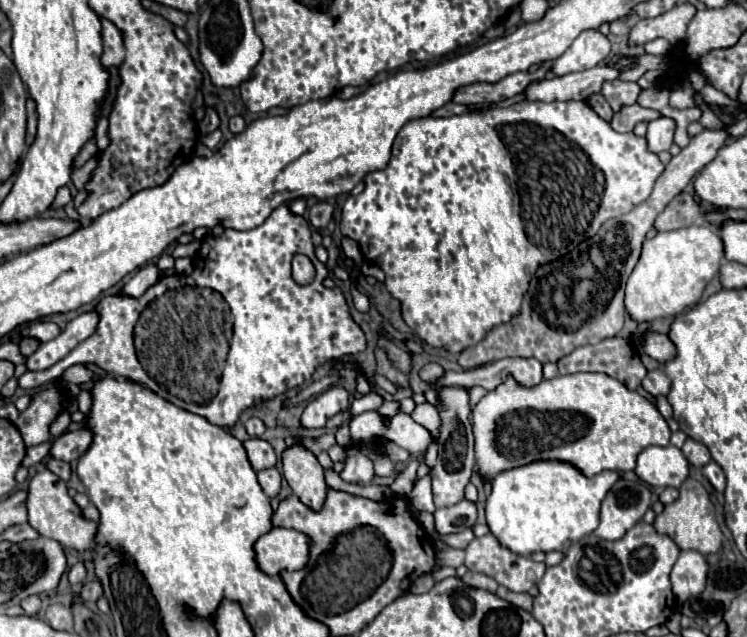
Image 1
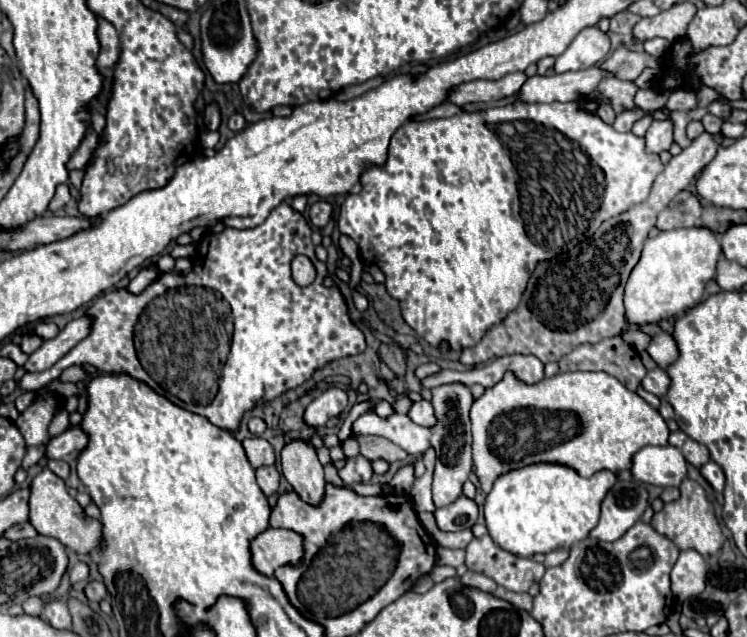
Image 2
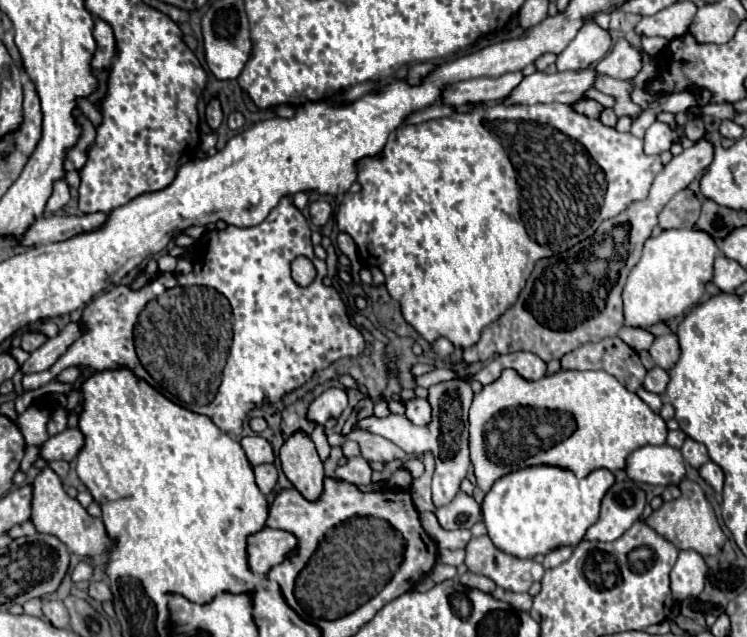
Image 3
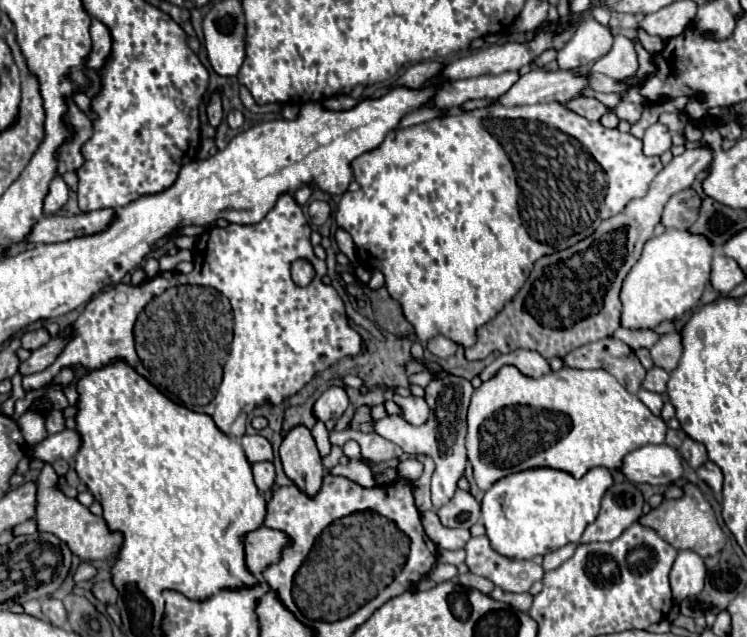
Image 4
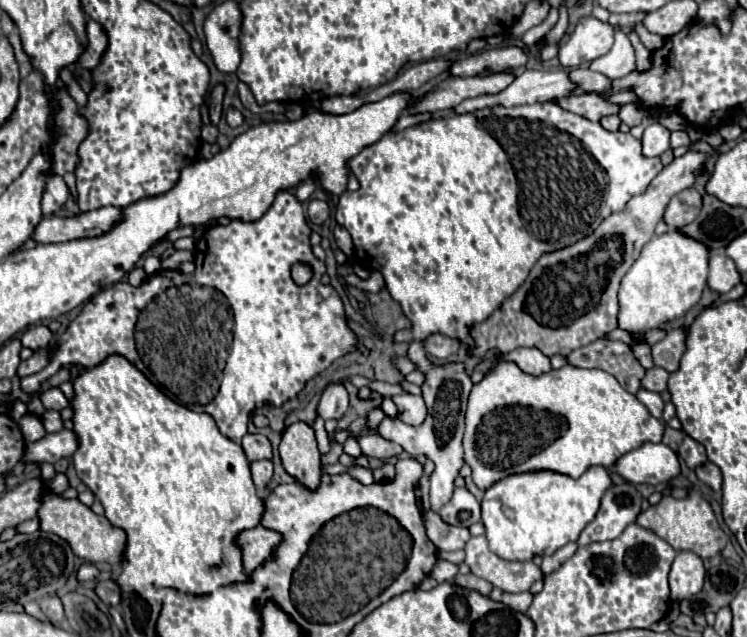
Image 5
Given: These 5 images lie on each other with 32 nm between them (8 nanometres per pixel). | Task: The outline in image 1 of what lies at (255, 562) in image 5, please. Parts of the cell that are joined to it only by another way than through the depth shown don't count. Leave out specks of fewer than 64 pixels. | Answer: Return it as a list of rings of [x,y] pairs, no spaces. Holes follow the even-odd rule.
[[[272,528],[254,544],[256,564],[268,576],[280,570],[300,570],[308,562],[308,538],[290,528]]]

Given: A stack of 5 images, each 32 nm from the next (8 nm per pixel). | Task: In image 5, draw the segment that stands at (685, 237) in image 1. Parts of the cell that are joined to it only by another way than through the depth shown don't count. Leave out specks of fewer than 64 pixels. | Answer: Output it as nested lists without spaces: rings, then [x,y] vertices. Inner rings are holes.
[[[678,230],[654,236],[640,252],[638,260],[626,272],[618,292],[618,328],[630,334],[644,334],[652,328],[682,318],[692,306],[698,304],[708,278],[710,250]]]

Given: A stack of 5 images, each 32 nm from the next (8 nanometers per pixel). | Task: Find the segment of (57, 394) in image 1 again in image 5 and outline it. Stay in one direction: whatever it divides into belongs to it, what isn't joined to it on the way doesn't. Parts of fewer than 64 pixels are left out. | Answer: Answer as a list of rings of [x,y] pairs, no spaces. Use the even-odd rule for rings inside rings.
[[[26,414],[18,424],[20,424],[24,440],[28,440],[28,442],[36,442],[36,440],[40,440],[46,434],[40,418],[36,418],[34,414]]]

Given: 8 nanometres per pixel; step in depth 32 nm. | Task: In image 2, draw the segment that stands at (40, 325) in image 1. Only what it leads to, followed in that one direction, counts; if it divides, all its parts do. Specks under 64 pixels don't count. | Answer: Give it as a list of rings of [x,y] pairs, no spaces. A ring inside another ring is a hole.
[[[40,322],[40,324],[36,324],[34,334],[42,336],[44,340],[48,340],[48,338],[54,338],[58,334],[58,326],[54,322]]]

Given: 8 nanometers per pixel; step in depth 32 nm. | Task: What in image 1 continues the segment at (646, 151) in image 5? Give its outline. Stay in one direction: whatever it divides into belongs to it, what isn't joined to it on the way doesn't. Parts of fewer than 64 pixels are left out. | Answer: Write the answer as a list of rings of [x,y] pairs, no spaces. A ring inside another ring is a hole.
[[[658,118],[652,120],[648,124],[648,132],[646,132],[646,140],[648,140],[648,150],[650,152],[662,152],[662,150],[670,150],[672,146],[672,138],[674,138],[674,120],[670,118]]]

